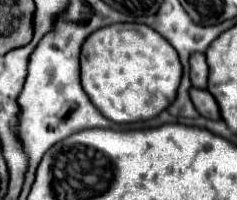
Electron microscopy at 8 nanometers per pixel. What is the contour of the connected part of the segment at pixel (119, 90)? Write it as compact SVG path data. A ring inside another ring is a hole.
M112 24L96 30L82 46L80 68L84 92L116 124L156 118L174 102L182 78L178 52L146 24Z

